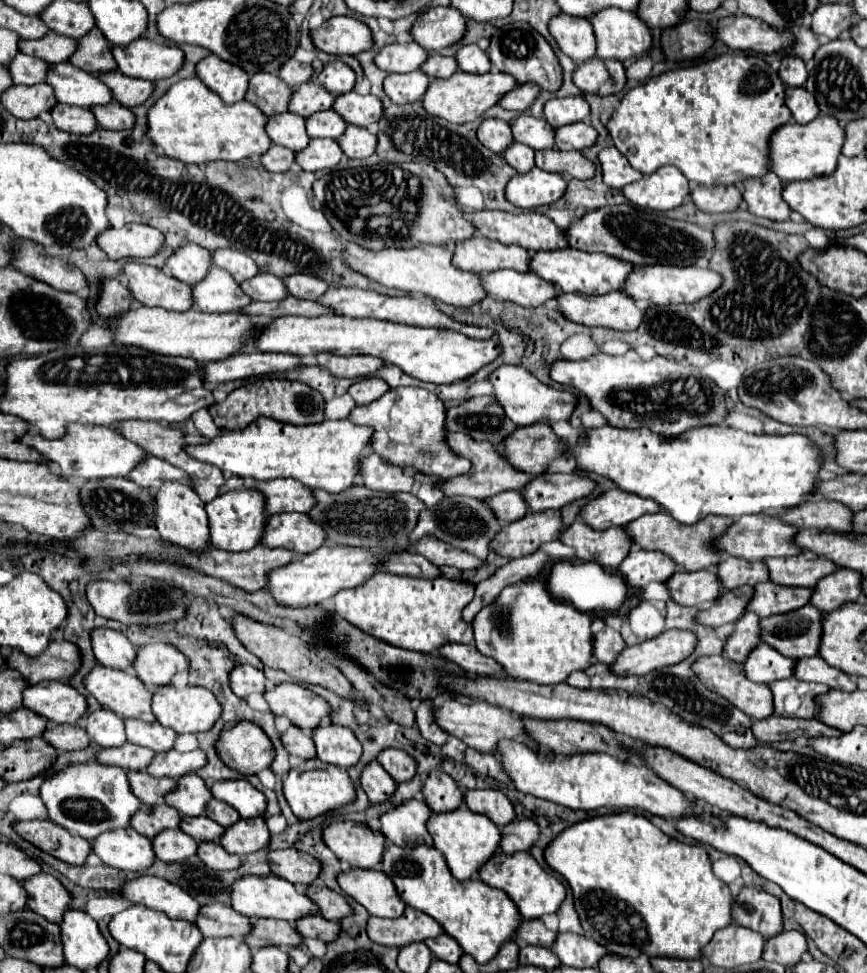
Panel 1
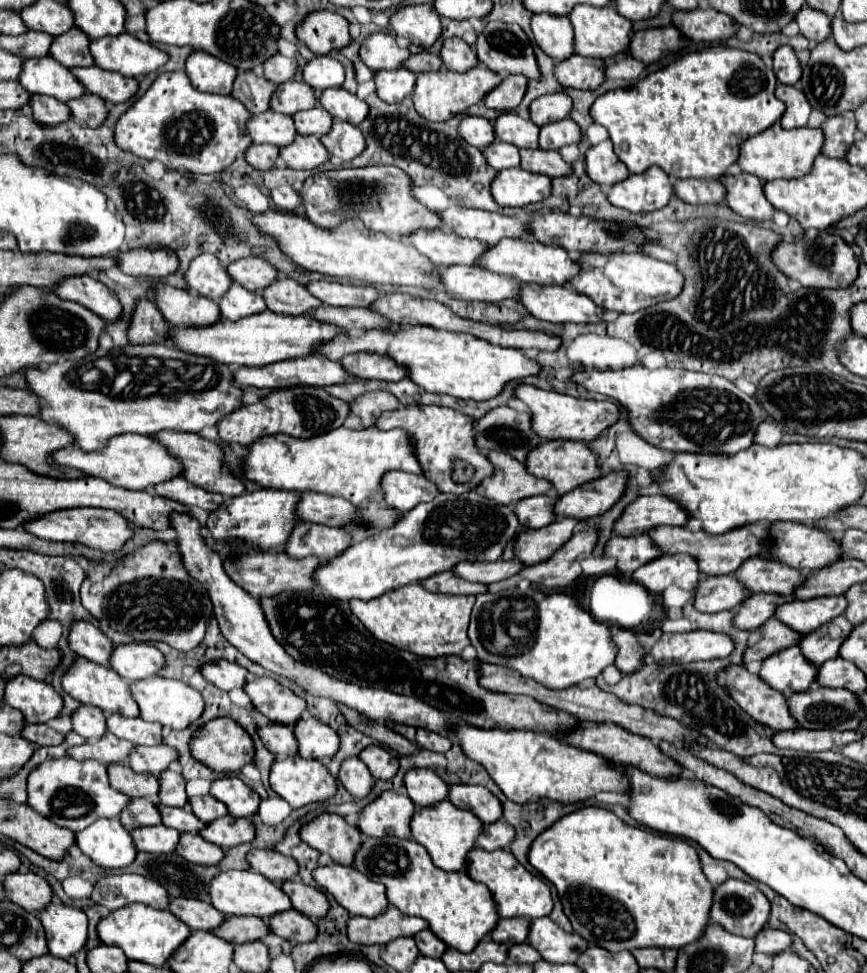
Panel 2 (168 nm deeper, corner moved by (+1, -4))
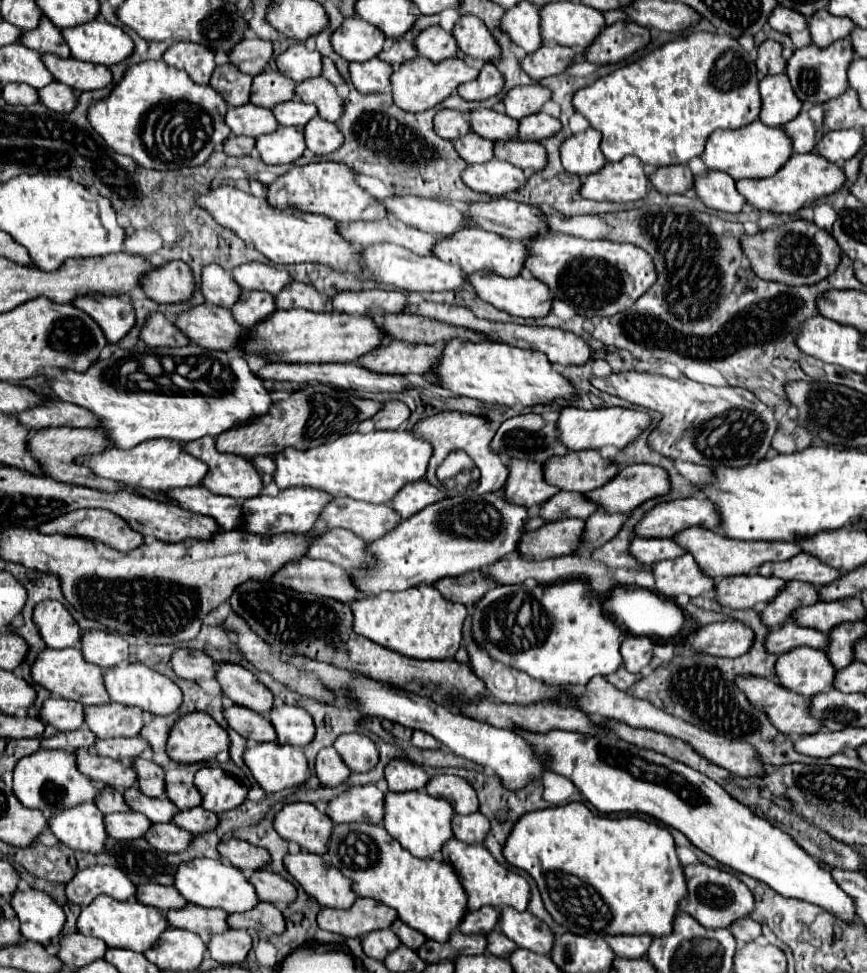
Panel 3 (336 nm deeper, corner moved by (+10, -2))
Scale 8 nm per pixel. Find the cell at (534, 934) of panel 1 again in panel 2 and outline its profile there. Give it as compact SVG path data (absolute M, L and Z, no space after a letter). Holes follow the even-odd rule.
M515 917L515 919L501 919L497 923L497 927L491 933L491 939L495 939L497 943L507 943L517 945L517 943L525 943L527 941L527 927L531 927L529 919L523 917Z

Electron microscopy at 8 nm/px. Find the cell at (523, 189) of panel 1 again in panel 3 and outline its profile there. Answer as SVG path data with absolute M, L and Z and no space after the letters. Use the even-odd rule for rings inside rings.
M490 159L482 165L468 165L460 177L472 191L486 193L490 197L502 197L504 193L516 191L526 183L522 169L498 159Z

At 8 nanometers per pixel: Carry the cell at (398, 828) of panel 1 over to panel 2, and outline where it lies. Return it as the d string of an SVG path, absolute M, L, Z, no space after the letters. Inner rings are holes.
M385 791L361 811L357 827L369 837L383 839L383 835L395 835L399 839L411 839L411 815L415 811L417 807L409 795Z

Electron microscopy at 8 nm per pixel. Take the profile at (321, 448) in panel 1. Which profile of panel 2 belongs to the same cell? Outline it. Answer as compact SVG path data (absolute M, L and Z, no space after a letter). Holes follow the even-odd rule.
M339 427L315 439L291 439L289 435L267 435L267 439L259 439L259 443L253 443L251 447L247 447L247 455L243 457L243 471L245 471L245 479L259 483L261 487L267 487L267 489L281 489L281 491L295 491L295 493L317 491L325 495L351 499L351 503L359 505L367 501L369 495L381 493L383 473L391 469L399 469L407 473L421 473L421 467L411 447L413 445L411 445L409 435L401 429L381 431L381 429L369 427L369 429L357 431L357 429Z

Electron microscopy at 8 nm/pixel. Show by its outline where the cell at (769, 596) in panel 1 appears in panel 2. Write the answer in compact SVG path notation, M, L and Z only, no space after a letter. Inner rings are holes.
M843 595L837 597L823 597L823 599L807 599L799 601L793 599L783 603L775 609L775 617L791 627L797 633L807 633L817 629L819 625L831 621L837 615L843 615L847 601Z

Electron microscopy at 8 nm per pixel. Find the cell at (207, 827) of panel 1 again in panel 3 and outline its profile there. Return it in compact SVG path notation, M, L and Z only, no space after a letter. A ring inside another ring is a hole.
M130 787L122 793L132 811L146 815L152 823L170 823L178 813L178 807L168 797L146 797L140 789Z

